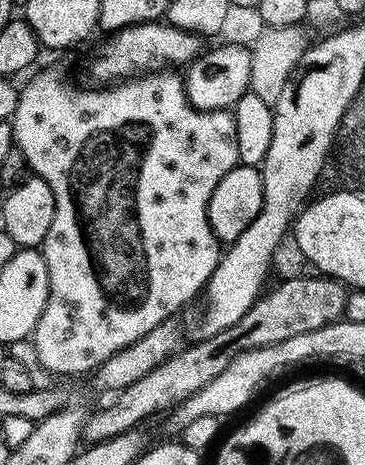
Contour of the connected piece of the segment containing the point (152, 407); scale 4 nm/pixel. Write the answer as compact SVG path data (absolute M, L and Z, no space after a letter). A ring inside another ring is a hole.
M313 273L313 276L305 275L302 279L285 279L278 287L271 287L258 295L257 300L251 305L251 309L247 309L247 313L243 313L243 317L239 317L239 321L235 321L235 325L231 325L214 335L198 338L198 343L190 342L180 352L163 360L157 368L151 369L149 373L140 377L134 384L127 385L116 396L118 399L110 407L101 407L93 416L89 415L84 420L84 442L89 445L106 443L109 439L114 439L123 433L140 428L142 426L140 423L144 419L151 418L156 411L163 407L174 408L189 395L194 395L196 391L203 389L203 385L211 385L211 381L215 381L215 377L219 377L219 373L223 373L227 369L227 365L231 365L231 361L235 361L244 351L282 343L287 341L287 337L295 337L298 333L311 333L323 325L338 322L345 314L347 287L346 284L336 279Z

